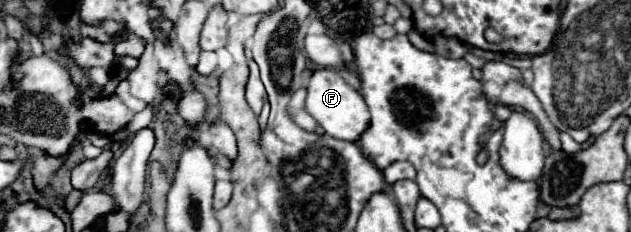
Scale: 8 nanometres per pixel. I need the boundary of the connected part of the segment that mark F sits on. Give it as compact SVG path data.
M318 68L312 72L308 80L308 96L306 96L306 110L316 118L316 122L326 130L328 136L356 142L360 134L370 124L370 114L366 102L362 100L360 92L356 92L336 70Z

